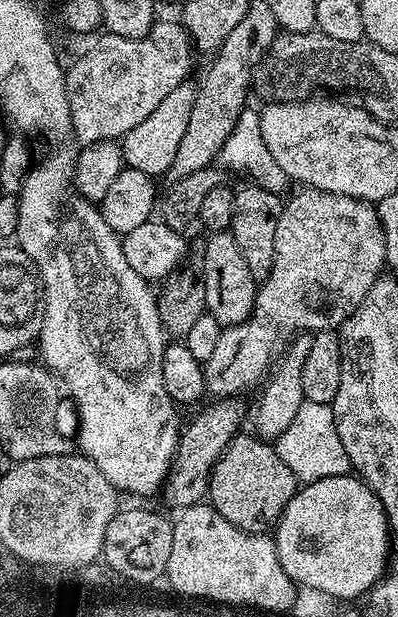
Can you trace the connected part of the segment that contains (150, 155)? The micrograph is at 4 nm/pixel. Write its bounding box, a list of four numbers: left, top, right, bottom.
[120,80,198,177]

